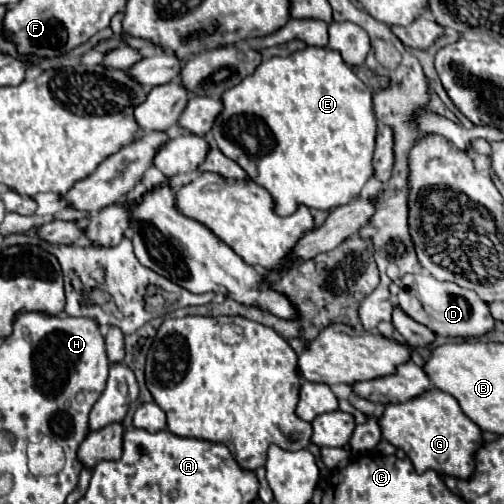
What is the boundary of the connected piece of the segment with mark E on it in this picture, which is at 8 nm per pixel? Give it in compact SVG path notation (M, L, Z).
M306 46L286 58L262 60L254 74L222 94L222 112L212 124L212 138L224 156L234 160L256 184L266 188L278 216L292 214L300 204L318 210L348 204L372 176L376 118L370 88L330 48Z

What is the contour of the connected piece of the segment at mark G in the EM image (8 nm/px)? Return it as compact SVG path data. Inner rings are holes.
M430 388L422 392L422 396L414 396L414 400L402 404L386 404L382 416L378 416L378 426L382 430L382 438L406 452L416 472L436 470L454 478L472 476L472 456L484 442L482 430L462 412L458 400L438 388Z

